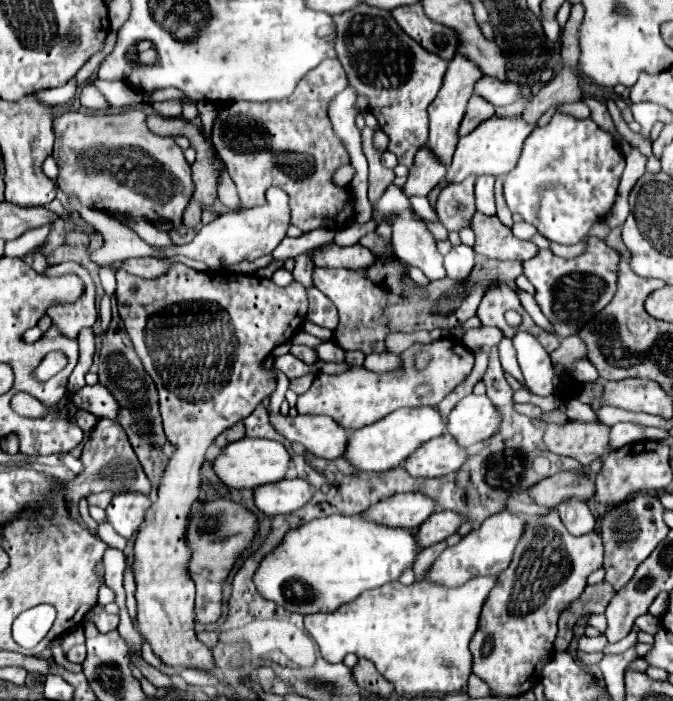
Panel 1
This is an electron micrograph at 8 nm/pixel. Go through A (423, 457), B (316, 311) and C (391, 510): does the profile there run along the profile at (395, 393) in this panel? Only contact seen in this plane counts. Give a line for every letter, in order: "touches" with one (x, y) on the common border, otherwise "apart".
A: apart
B: apart
C: apart

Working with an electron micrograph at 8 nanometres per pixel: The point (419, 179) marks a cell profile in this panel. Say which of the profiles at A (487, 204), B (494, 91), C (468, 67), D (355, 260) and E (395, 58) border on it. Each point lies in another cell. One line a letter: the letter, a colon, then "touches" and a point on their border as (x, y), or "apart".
A: apart
B: apart
C: touches (436, 154)
D: apart
E: touches (415, 156)

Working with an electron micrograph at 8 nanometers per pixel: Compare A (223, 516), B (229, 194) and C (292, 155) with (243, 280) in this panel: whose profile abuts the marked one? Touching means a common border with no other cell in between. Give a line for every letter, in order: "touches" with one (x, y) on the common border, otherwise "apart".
A: touches (190, 558)
B: apart
C: apart

